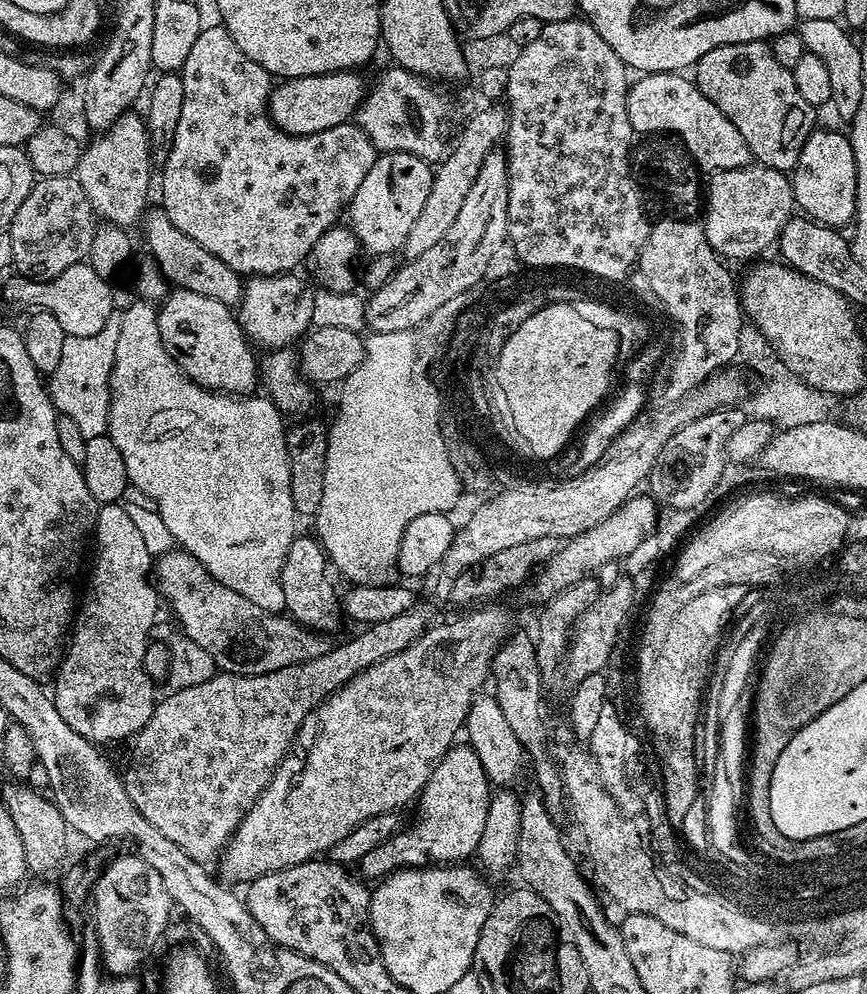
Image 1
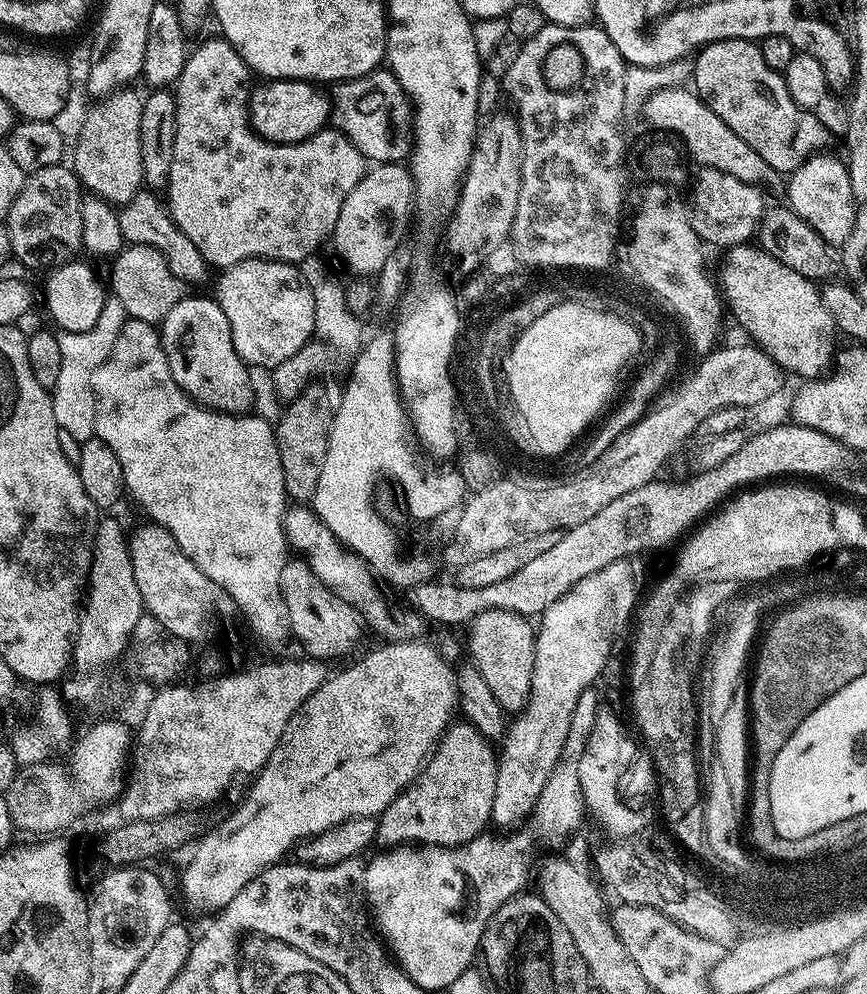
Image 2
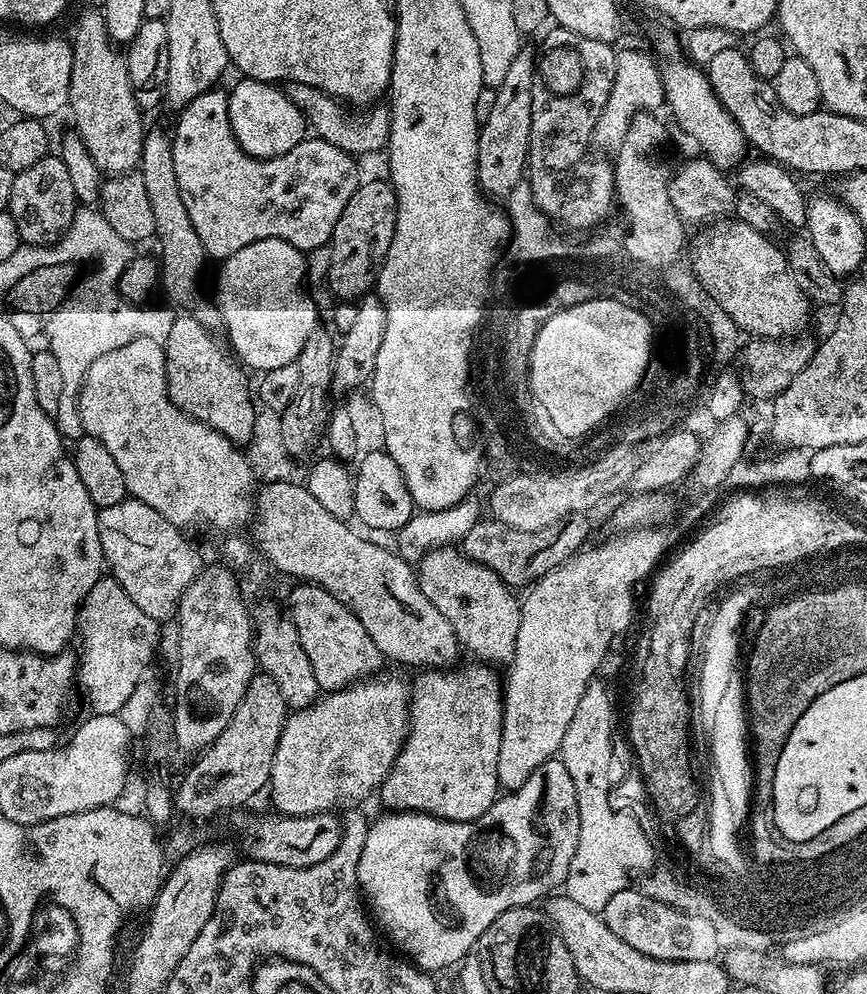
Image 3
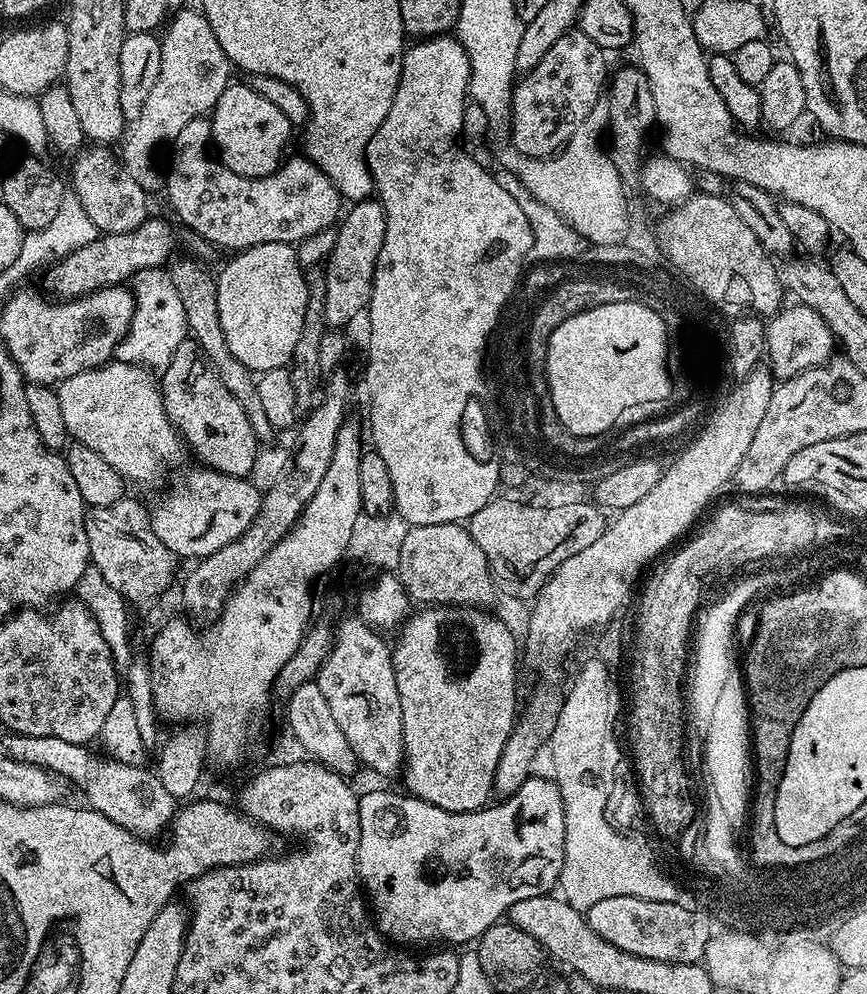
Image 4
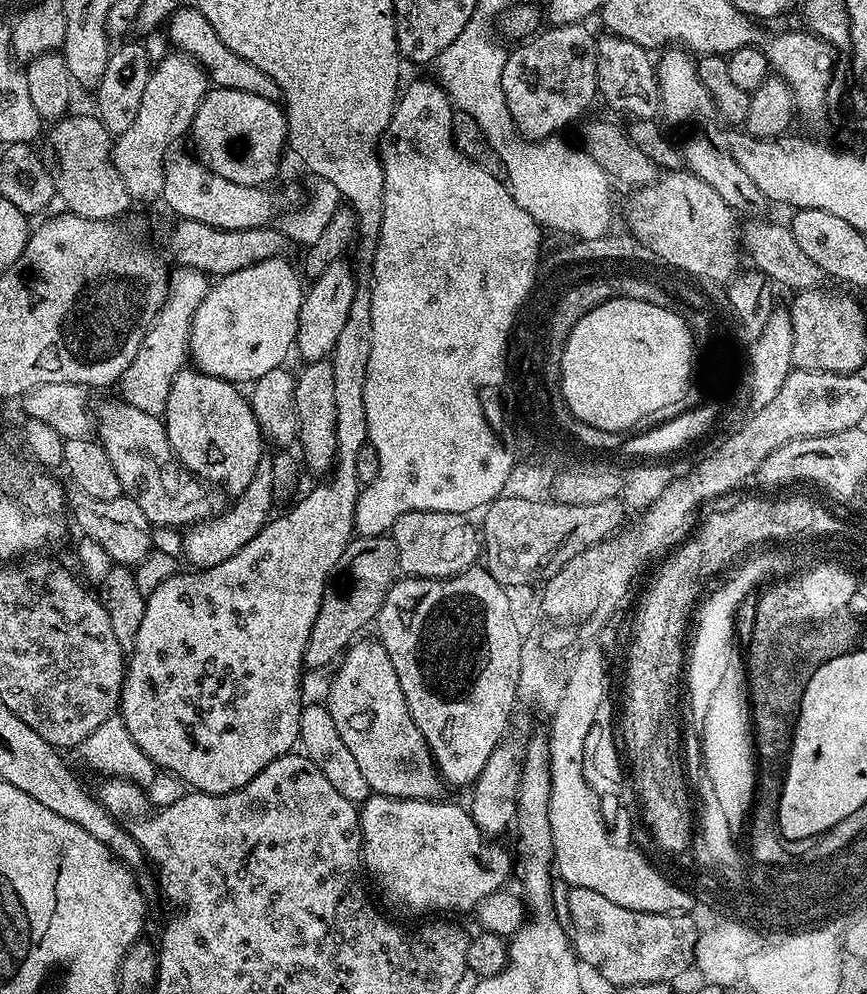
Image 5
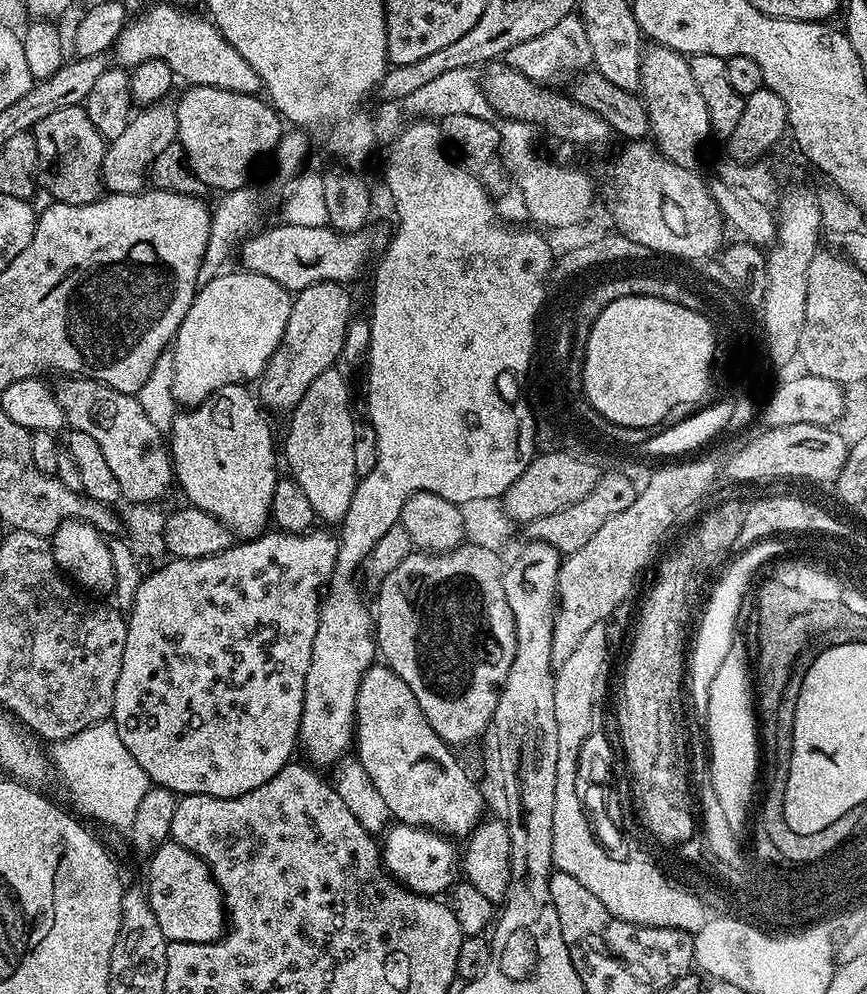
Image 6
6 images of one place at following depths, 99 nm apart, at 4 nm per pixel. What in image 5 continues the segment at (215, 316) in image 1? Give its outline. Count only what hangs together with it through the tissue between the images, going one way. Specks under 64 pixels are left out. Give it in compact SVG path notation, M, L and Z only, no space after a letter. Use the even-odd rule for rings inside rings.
M185 366L173 380L169 400L162 415L170 446L180 463L193 476L209 485L223 488L228 494L239 494L246 490L262 457L260 427L252 413L251 403L246 399L245 393L243 396L240 391L231 380L224 380L220 376L207 376L195 366Z

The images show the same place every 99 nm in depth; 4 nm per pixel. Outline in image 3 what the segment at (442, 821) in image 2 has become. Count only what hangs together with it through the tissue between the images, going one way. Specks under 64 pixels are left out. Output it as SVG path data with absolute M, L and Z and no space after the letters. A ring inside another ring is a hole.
M472 662L465 668L424 670L410 684L408 705L408 736L398 754L390 774L378 789L378 797L385 809L394 812L425 812L443 820L466 822L476 820L490 806L501 791L498 782L498 750L502 746L502 718L504 717L504 689L502 676L491 663Z

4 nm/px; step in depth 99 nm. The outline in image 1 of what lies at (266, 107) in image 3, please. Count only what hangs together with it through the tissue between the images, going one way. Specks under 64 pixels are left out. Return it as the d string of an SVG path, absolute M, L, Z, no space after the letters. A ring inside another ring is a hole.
M359 71L351 72L327 72L326 74L314 74L313 76L289 76L281 79L273 87L268 96L268 117L276 123L286 134L291 136L309 136L318 134L322 130L330 130L339 124L347 124L356 115L356 109L360 101L364 99L366 80L360 77Z

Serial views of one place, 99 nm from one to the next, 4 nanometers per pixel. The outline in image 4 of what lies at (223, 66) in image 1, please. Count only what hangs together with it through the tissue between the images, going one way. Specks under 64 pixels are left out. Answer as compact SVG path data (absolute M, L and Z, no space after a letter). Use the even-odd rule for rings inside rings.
M199 116L174 138L170 145L172 161L166 164L166 192L168 200L176 211L176 216L192 232L200 235L201 241L209 245L217 244L220 248L243 250L253 248L266 242L282 242L297 245L300 241L318 234L324 228L333 227L342 216L342 197L326 174L311 160L303 155L285 159L275 172L266 174L262 178L246 178L242 174L234 174L214 155L212 142L211 119Z

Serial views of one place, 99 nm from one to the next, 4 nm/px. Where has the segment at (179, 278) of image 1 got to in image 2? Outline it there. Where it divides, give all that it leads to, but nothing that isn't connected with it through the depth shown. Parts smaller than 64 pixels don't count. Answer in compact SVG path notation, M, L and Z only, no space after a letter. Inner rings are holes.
M141 190L134 194L119 209L120 225L122 234L128 244L145 244L154 246L160 250L169 263L170 270L174 272L187 286L200 284L207 278L210 273L210 265L198 254L198 246L186 238L186 234L180 232L180 227L172 221L172 215L168 212L167 207L162 203L155 191Z

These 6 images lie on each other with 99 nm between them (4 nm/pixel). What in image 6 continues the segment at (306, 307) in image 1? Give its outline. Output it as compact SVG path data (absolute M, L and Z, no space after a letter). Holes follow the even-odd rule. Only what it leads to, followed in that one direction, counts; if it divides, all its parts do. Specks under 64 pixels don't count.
M224 270L212 281L199 285L196 297L192 300L186 318L178 326L170 345L173 366L173 398L177 405L195 406L200 404L214 390L231 384L244 384L255 381L268 365L268 359L280 345L280 339L290 318L293 297L278 282L263 274L243 270Z

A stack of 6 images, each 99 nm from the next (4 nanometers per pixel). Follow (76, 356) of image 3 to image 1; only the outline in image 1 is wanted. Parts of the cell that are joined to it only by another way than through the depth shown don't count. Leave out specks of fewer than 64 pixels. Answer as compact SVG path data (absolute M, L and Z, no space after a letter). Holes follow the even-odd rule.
M112 320L112 324L102 326L98 334L104 336L104 340L100 340L104 356L84 356L84 364L76 364L76 336L68 336L66 346L62 346L62 358L58 361L58 370L50 373L50 379L46 384L57 413L65 421L68 419L81 432L84 440L103 436L108 430L110 374L114 366L114 346L118 346L116 320Z

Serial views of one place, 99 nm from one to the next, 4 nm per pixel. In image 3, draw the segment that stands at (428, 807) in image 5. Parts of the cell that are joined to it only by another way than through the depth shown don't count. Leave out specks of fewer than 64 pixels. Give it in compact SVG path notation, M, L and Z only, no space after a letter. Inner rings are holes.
M559 758L550 759L542 766L538 766L538 770L534 770L534 774L530 774L530 778L526 778L526 782L522 782L522 786L501 795L492 803L490 810L486 810L486 814L482 814L476 820L454 822L431 816L425 812L388 810L383 814L385 816L380 816L377 820L373 819L368 825L366 846L362 846L362 858L358 862L360 890L367 907L370 909L370 916L375 927L383 935L385 932L405 952L401 953L411 963L429 974L437 974L436 972L450 967L451 964L451 968L459 965L461 960L475 949L486 930L486 926L490 926L490 922L494 922L494 918L498 918L498 914L506 914L506 910L511 908L526 908L535 905L540 902L536 900L542 899L541 901L543 901L549 894L555 893L563 885L564 879L568 877L570 862L574 862L574 850L578 850L578 830L580 829L578 794L574 794L574 778L570 778L570 770L566 770L566 766Z

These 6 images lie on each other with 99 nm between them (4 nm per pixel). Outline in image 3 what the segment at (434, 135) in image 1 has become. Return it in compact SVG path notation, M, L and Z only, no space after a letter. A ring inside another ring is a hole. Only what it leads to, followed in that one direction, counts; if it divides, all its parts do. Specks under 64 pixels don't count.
M287 81L283 85L284 93L302 110L304 121L308 123L309 129L319 139L330 142L338 146L343 152L351 154L353 157L361 158L367 152L376 152L387 149L388 135L390 134L390 122L392 113L387 107L368 106L363 109L364 112L359 116L359 111L345 106L341 101L335 100L330 94L318 90L314 86L306 86L306 82Z

